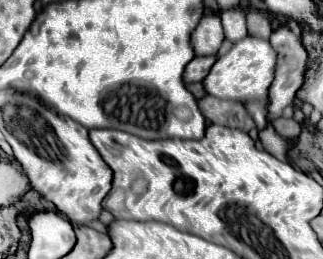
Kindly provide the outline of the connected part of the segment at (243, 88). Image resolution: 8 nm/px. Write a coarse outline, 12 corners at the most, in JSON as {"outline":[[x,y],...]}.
{"outline":[[249,35],[203,79],[219,99],[269,105],[277,53]]}

